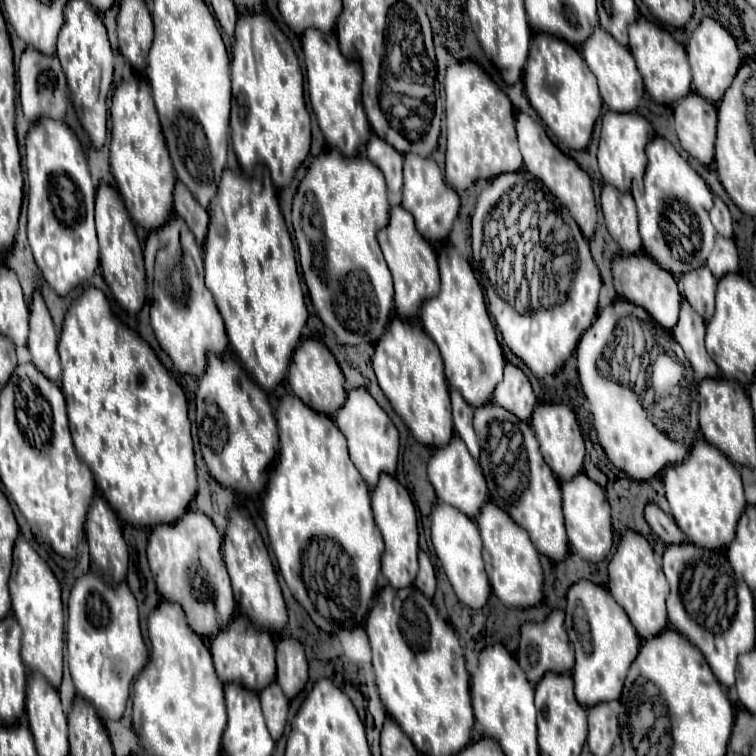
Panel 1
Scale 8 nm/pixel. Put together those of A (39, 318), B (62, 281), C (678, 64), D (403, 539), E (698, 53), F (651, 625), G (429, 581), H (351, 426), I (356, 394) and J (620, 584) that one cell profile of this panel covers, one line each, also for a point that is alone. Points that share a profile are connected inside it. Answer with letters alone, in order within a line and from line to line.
A
B
C
D
E
F J
G
H I

